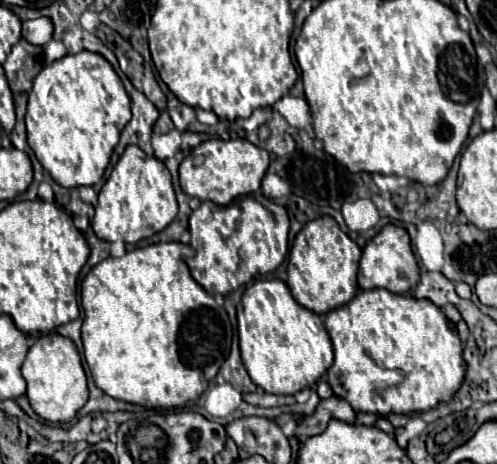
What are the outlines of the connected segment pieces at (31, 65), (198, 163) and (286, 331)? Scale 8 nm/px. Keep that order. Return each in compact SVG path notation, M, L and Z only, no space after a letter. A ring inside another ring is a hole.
M24 38L12 48L6 62L2 64L8 84L14 94L18 92L30 92L34 76L44 66L44 52L40 46L34 46L26 42Z
M210 138L200 146L192 148L190 154L180 164L180 188L184 194L198 200L210 200L220 206L234 202L240 196L254 194L266 174L270 156L264 148L254 146L248 140L216 140ZM266 158L266 160L264 160Z
M274 278L274 280L256 280L250 284L240 303L237 305L238 338L242 362L256 386L266 390L268 394L296 394L302 388L310 388L318 382L318 378L332 366L334 362L334 350L332 342L328 338L328 332L324 330L324 324L320 316L304 306L300 306L288 286Z

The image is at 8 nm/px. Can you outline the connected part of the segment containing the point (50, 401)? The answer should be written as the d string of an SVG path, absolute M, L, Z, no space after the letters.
M56 332L44 334L34 342L34 346L26 354L22 376L28 382L26 396L30 400L30 406L48 422L70 422L88 400L86 374L80 354L70 338L64 338Z

